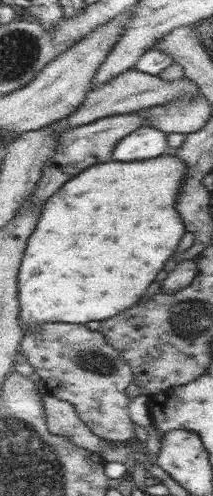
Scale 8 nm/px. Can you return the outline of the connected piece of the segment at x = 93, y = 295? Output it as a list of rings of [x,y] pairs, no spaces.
[[[168,152],[144,160],[96,163],[66,181],[42,205],[37,226],[25,246],[17,274],[21,323],[37,327],[57,321],[102,322],[137,304],[187,231],[173,207],[185,174],[187,167],[181,157]]]

